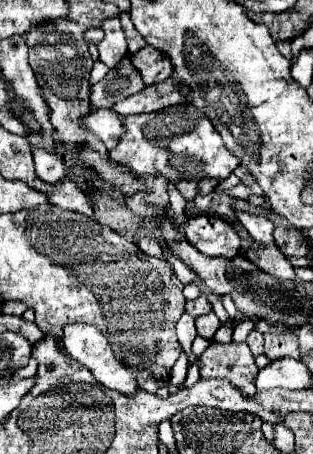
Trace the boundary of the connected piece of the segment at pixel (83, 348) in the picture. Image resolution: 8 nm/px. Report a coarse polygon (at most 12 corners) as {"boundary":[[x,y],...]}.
{"boundary":[[63,328],[65,352],[111,390],[133,394],[137,380],[123,368],[101,330]]}

